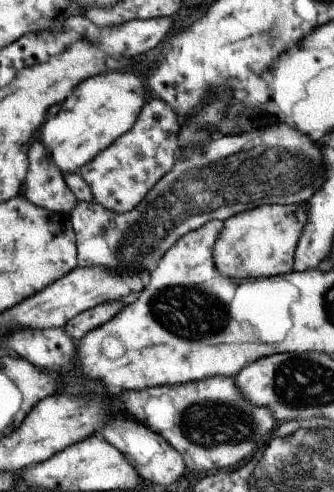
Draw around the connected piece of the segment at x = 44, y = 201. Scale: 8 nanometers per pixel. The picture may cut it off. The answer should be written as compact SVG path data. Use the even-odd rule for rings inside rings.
M38 139L31 141L27 160L28 169L21 185L21 195L49 212L62 215L71 212L77 201Z

